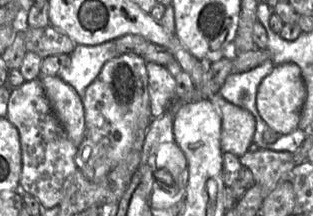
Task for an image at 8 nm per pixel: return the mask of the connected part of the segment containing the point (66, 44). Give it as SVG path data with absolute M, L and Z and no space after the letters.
M52 25L41 28L26 27L24 30L26 51L45 58L62 53L71 54L77 43Z

